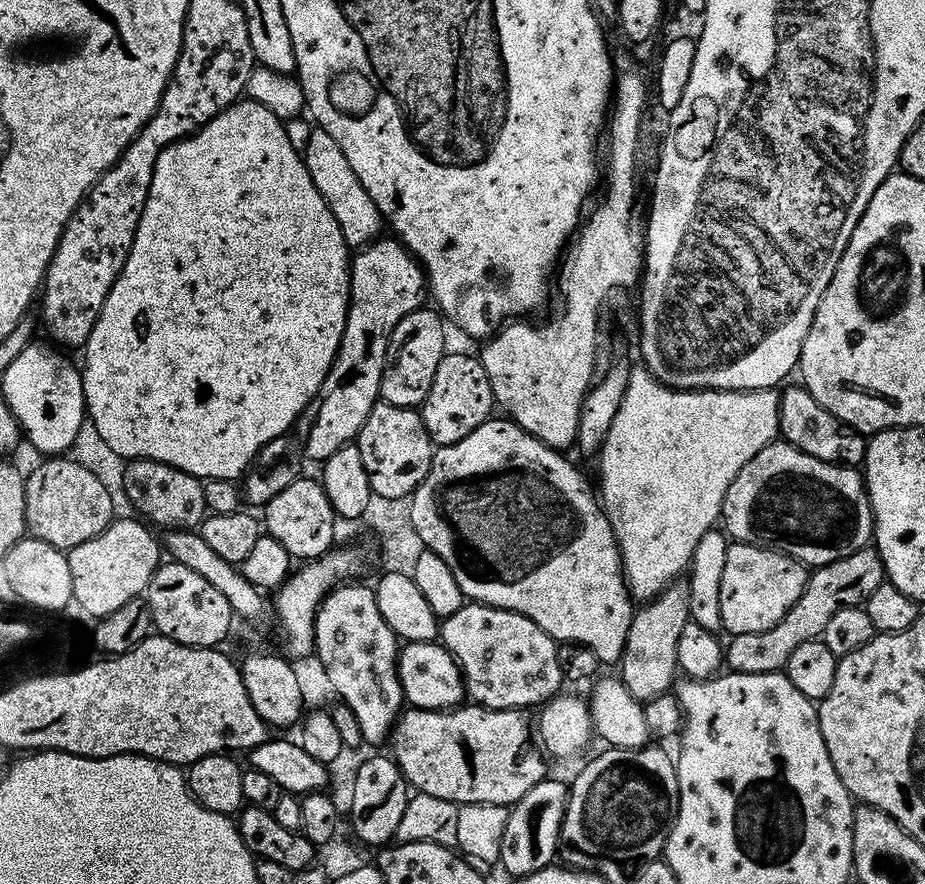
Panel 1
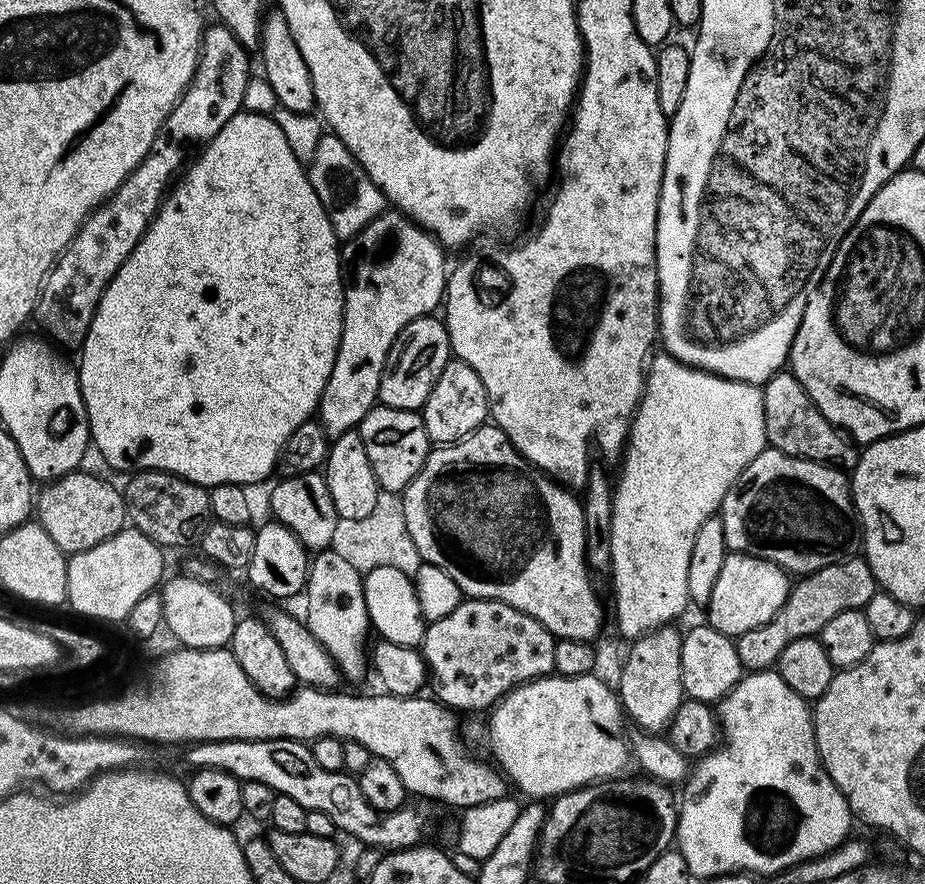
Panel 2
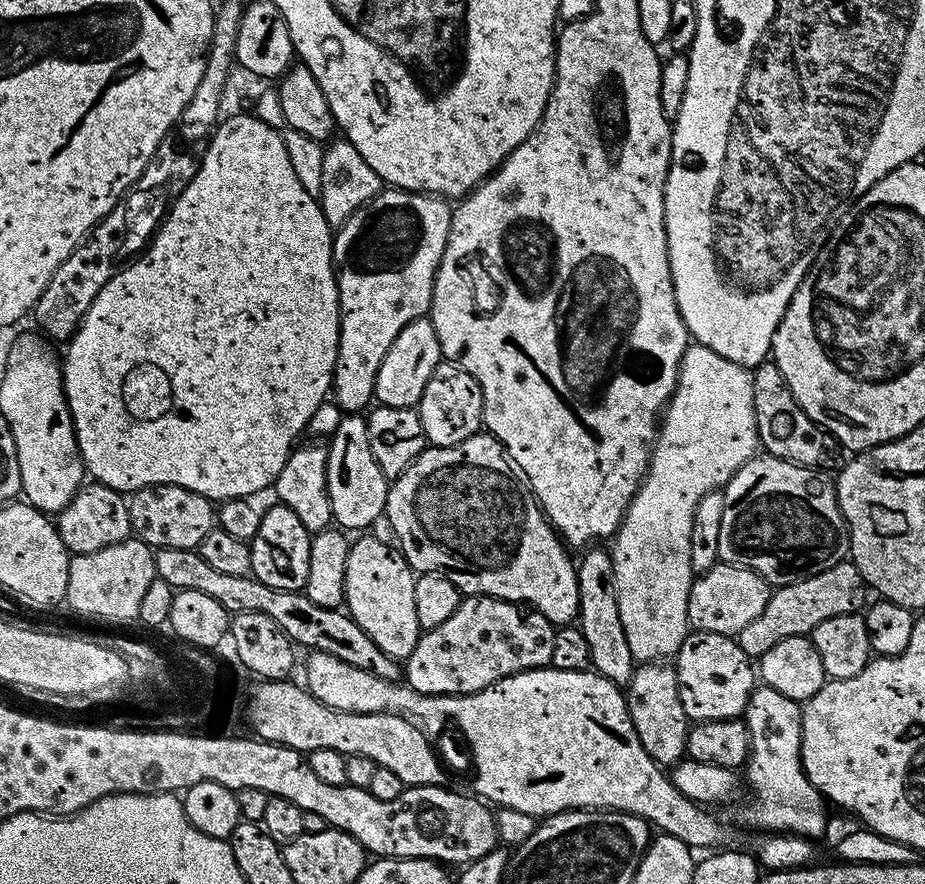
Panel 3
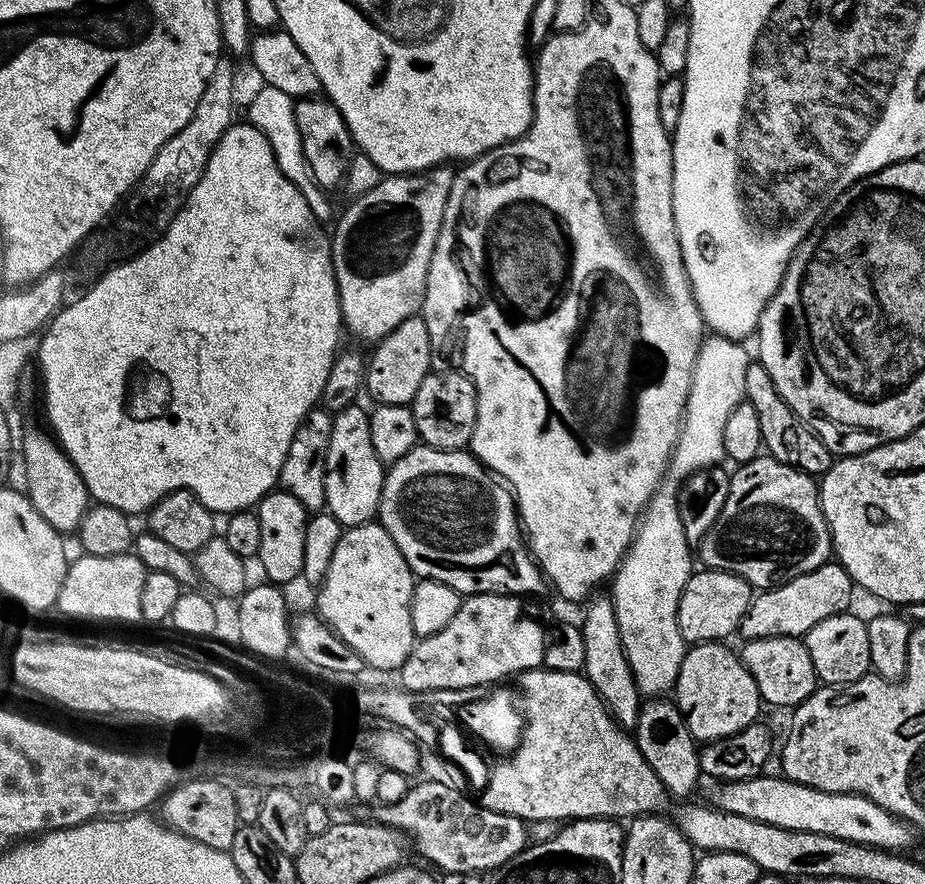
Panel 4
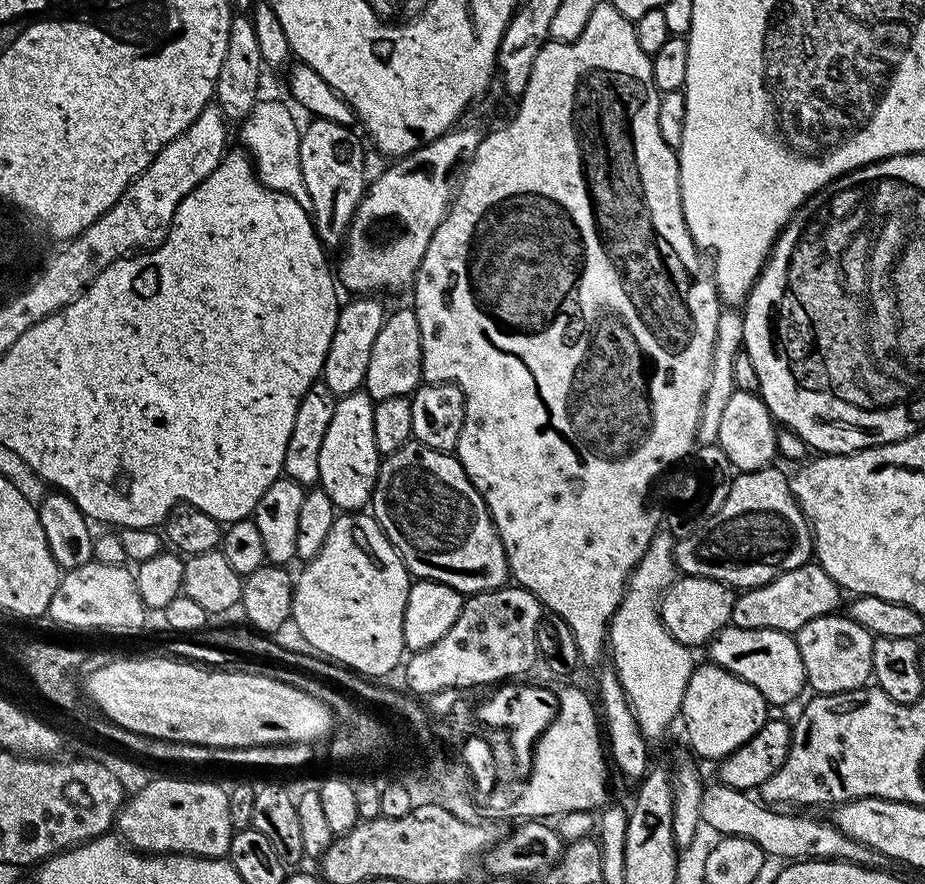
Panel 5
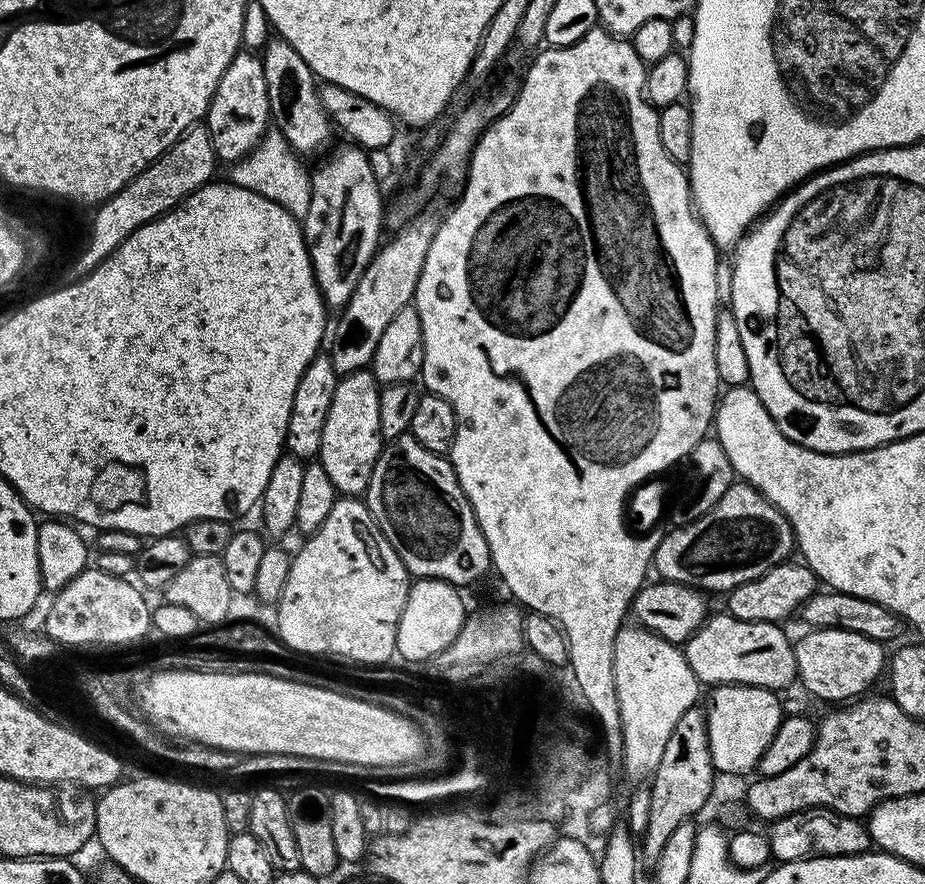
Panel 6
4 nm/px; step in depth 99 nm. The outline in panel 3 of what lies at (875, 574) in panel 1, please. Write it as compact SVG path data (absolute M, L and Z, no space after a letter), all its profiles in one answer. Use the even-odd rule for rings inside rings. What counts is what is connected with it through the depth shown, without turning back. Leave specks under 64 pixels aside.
M845 562L830 566L830 570L822 570L822 574L814 574L810 578L802 578L793 584L776 588L769 595L766 610L762 610L762 614L758 614L750 626L742 626L734 638L750 658L762 657L766 650L778 646L778 642L786 638L808 636L814 626L826 622L826 618L838 618L838 614L857 611L861 607L860 588L862 589L860 571L855 564Z

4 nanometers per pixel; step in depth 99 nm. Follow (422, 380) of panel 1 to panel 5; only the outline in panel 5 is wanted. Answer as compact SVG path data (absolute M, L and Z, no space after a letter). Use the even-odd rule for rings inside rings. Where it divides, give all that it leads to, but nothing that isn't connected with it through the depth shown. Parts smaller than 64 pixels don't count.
M415 307L389 311L384 318L378 338L374 338L374 350L370 350L370 366L366 366L364 388L373 402L399 396L411 397L420 387L422 370L422 330L418 330Z

